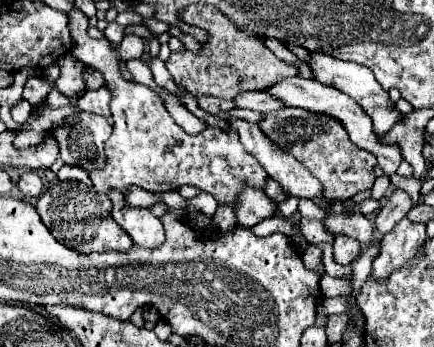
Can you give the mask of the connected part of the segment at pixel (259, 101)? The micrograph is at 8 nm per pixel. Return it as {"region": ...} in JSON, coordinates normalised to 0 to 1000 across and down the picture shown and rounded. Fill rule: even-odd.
{"region":[[[558,265],[548,271],[539,288],[544,311],[558,311],[558,317],[585,317],[585,323],[604,323],[604,329],[618,329],[618,323],[631,323],[631,317],[645,317],[654,300],[645,288],[631,288],[618,265]]]}

